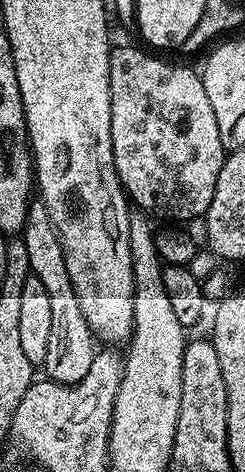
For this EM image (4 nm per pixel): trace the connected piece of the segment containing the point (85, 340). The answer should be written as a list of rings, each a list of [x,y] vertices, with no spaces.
[[[41,200],[31,201],[28,220],[20,237],[24,248],[28,248],[30,272],[36,276],[36,280],[43,282],[50,298],[52,328],[48,339],[48,353],[44,355],[41,369],[49,381],[71,386],[84,380],[84,376],[88,376],[92,369],[96,339],[84,312],[80,312],[80,300],[76,300],[76,288],[72,288],[72,280],[68,276],[62,241],[58,239],[58,230],[52,224],[48,208]]]

